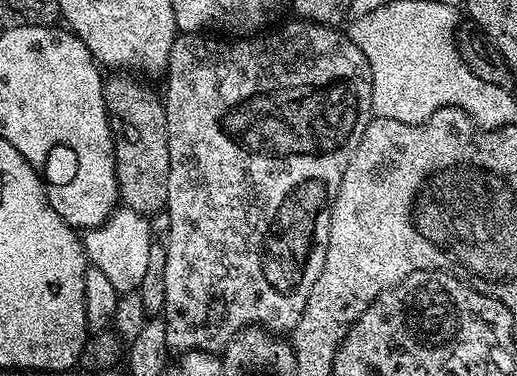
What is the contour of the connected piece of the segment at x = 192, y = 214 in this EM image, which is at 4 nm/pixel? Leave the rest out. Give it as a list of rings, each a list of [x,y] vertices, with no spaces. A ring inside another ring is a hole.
[[[292,18],[289,24],[281,23],[281,28],[273,27],[263,34],[252,34],[247,38],[217,38],[212,34],[180,34],[177,35],[174,46],[170,50],[168,59],[168,70],[164,88],[162,87],[162,99],[166,110],[166,126],[168,127],[168,141],[170,142],[170,178],[168,179],[168,207],[166,215],[168,218],[168,231],[166,233],[166,247],[168,257],[166,258],[166,302],[162,319],[166,324],[166,342],[173,353],[183,354],[186,352],[210,352],[213,354],[223,353],[228,343],[249,326],[263,326],[270,332],[277,334],[291,333],[296,327],[298,318],[302,318],[302,310],[306,310],[306,298],[310,298],[310,290],[314,290],[314,282],[318,282],[318,274],[322,274],[322,262],[326,262],[326,246],[330,238],[330,214],[332,203],[338,194],[338,186],[342,186],[342,174],[346,174],[346,166],[358,150],[358,142],[362,142],[362,134],[366,134],[366,126],[374,118],[372,110],[372,75],[370,74],[370,62],[366,54],[350,39],[347,31],[330,24],[313,24],[311,20]]]

